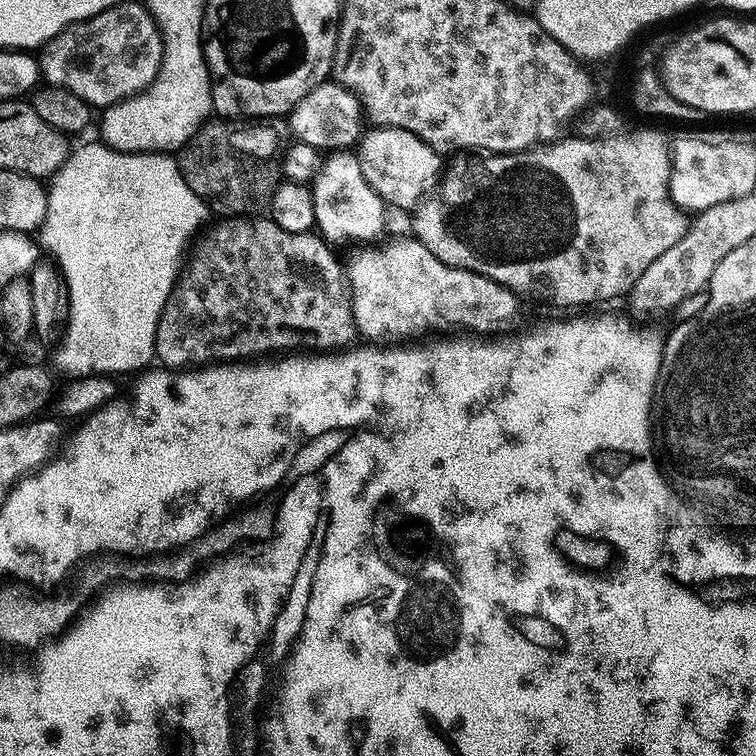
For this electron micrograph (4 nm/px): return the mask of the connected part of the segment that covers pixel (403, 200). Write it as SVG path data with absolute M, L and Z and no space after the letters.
M376 126L367 131L358 145L362 174L384 199L385 205L415 209L437 187L442 176L441 153L401 128Z

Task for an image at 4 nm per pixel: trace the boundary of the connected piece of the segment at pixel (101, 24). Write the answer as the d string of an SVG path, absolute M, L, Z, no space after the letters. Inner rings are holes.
M118 2L112 8L94 14L88 20L79 20L64 28L47 44L39 49L41 77L53 88L65 88L70 94L78 94L93 109L103 110L112 104L120 104L137 96L158 74L158 66L164 57L164 43L160 37L160 27L148 13L147 7L140 4Z

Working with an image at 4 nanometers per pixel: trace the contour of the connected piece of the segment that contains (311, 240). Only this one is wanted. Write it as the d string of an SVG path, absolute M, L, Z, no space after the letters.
M224 218L220 225L201 242L195 245L190 259L183 265L182 271L176 278L172 293L168 296L166 306L158 318L156 327L155 359L161 360L163 367L168 370L188 370L193 366L211 366L217 362L248 362L253 358L264 358L267 352L272 354L296 354L307 350L312 354L335 354L347 350L357 343L358 333L354 322L354 306L352 305L352 291L348 285L348 274L343 263L336 261L331 247L319 235L312 232L290 234L282 230L282 226L275 224L271 218Z

